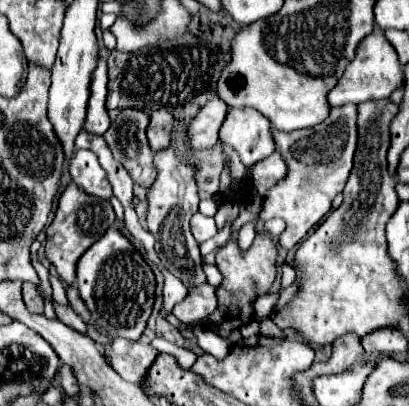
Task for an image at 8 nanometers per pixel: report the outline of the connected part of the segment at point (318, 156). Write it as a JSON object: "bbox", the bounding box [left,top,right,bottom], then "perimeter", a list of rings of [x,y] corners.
{"bbox":[262,105,358,251],"perimeter":[[[344,105],[332,107],[330,115],[316,127],[298,129],[292,133],[272,129],[276,153],[282,155],[288,165],[288,171],[286,177],[282,177],[272,189],[266,191],[262,219],[268,221],[280,217],[286,221],[286,229],[278,239],[280,247],[288,251],[294,249],[308,235],[308,231],[318,225],[318,221],[330,211],[332,199],[342,193],[352,169],[352,157],[358,143],[356,119],[358,109],[352,105]]]}

